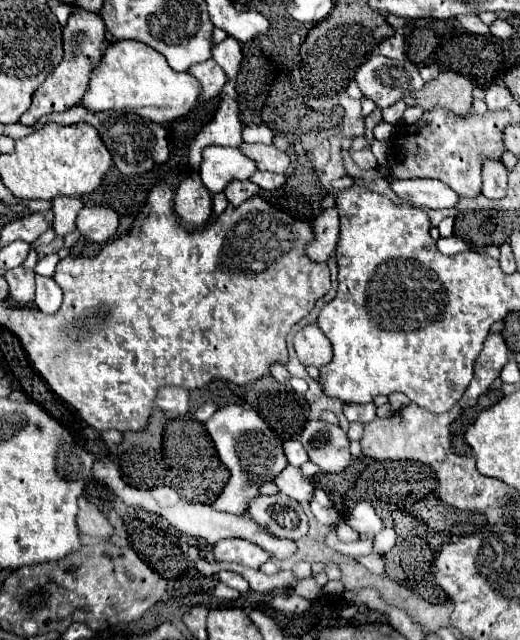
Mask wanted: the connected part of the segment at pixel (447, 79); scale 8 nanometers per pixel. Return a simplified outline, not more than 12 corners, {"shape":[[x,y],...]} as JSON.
{"shape":[[441,72],[421,90],[405,94],[407,106],[445,106],[467,114],[473,84],[457,72]]}

